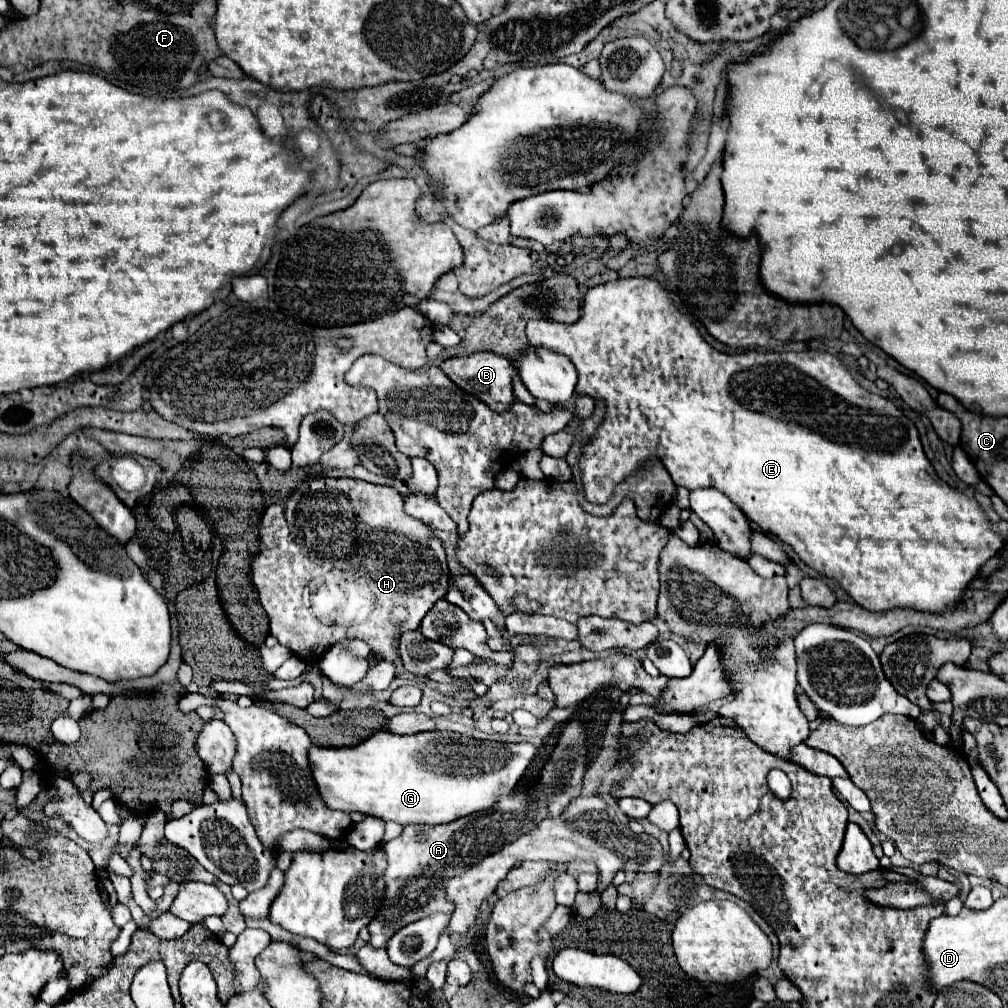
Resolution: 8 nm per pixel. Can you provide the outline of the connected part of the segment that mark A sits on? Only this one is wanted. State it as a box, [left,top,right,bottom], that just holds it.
[369,720,587,948]

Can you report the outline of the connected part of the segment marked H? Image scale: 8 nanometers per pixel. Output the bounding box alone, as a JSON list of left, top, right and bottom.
[251,478,449,670]

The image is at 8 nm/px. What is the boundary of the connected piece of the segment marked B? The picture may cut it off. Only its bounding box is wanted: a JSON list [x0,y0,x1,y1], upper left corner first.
[439,352,517,412]

